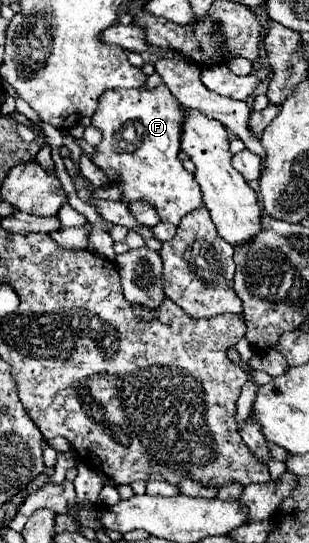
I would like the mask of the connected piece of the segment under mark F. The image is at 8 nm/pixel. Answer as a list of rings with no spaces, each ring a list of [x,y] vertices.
[[[162,83],[154,89],[110,89],[100,97],[92,125],[104,135],[92,161],[108,173],[108,179],[122,187],[122,203],[146,201],[156,207],[162,221],[178,225],[180,219],[202,207],[202,193],[194,175],[178,159],[182,121],[186,109]]]

